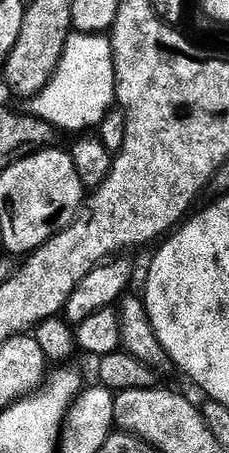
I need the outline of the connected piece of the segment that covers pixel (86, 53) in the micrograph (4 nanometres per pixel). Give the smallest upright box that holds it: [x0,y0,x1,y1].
[30,32,116,134]

